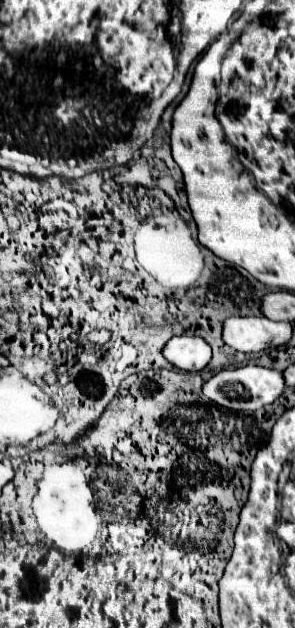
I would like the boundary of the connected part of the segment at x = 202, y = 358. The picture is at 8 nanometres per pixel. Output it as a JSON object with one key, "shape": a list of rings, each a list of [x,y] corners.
{"shape":[[[172,337],[164,347],[164,357],[182,371],[202,371],[212,359],[212,347],[202,337]]]}

